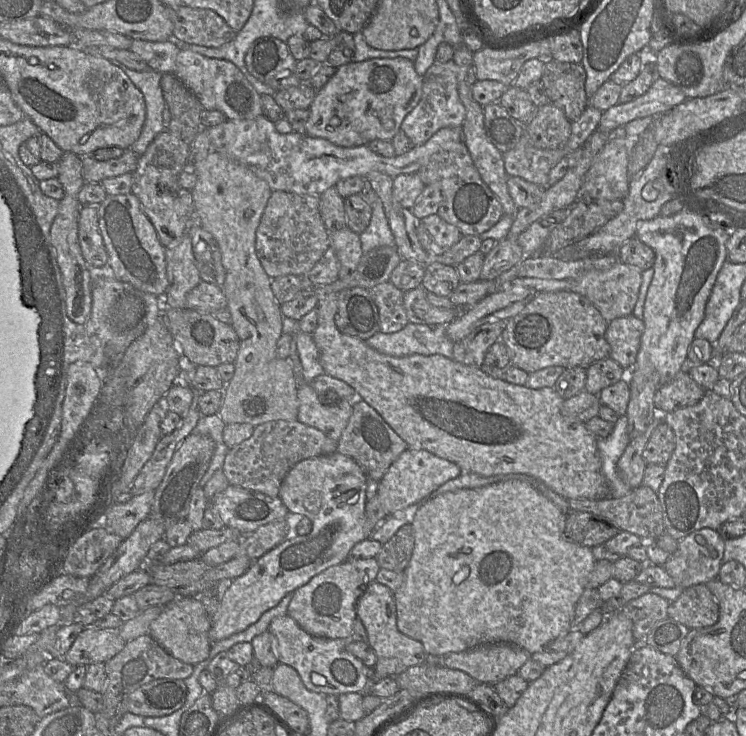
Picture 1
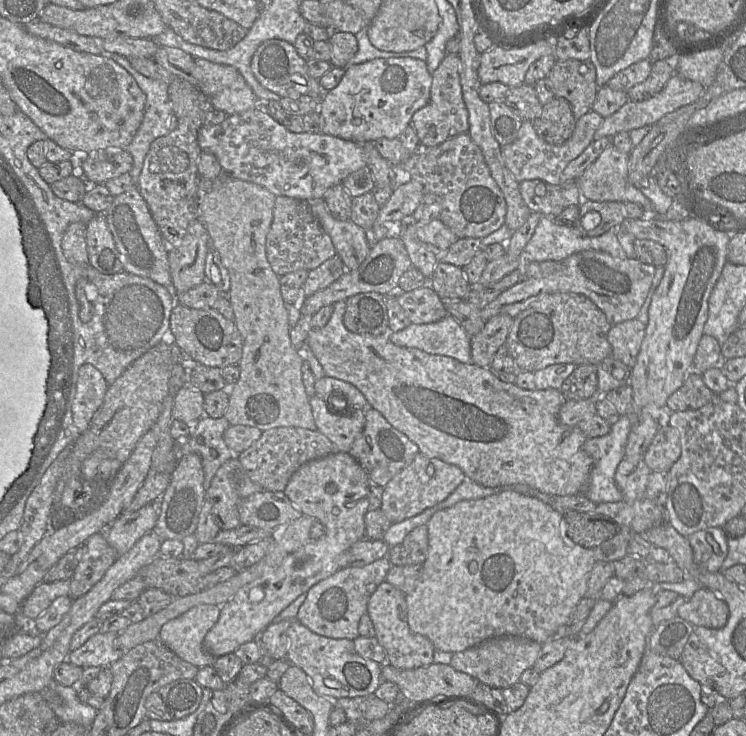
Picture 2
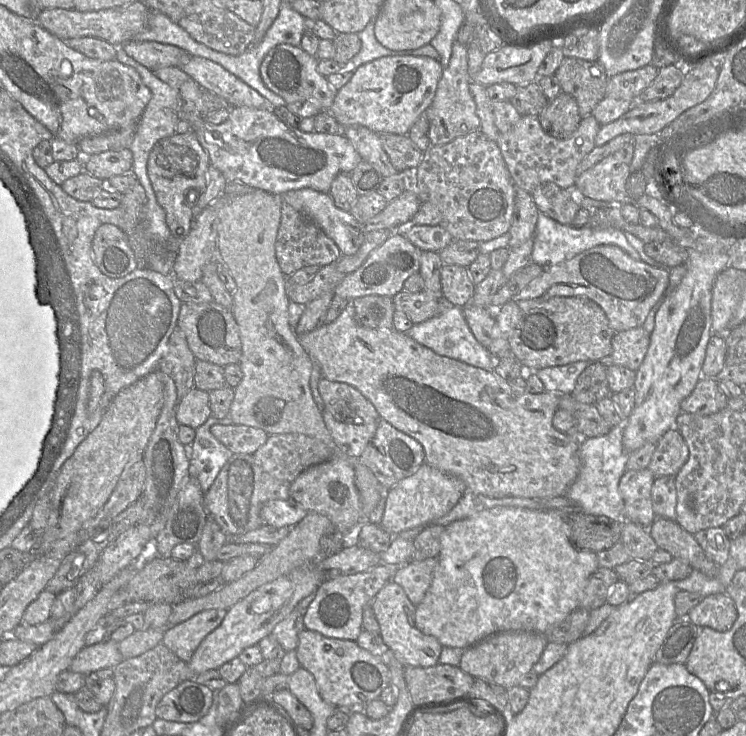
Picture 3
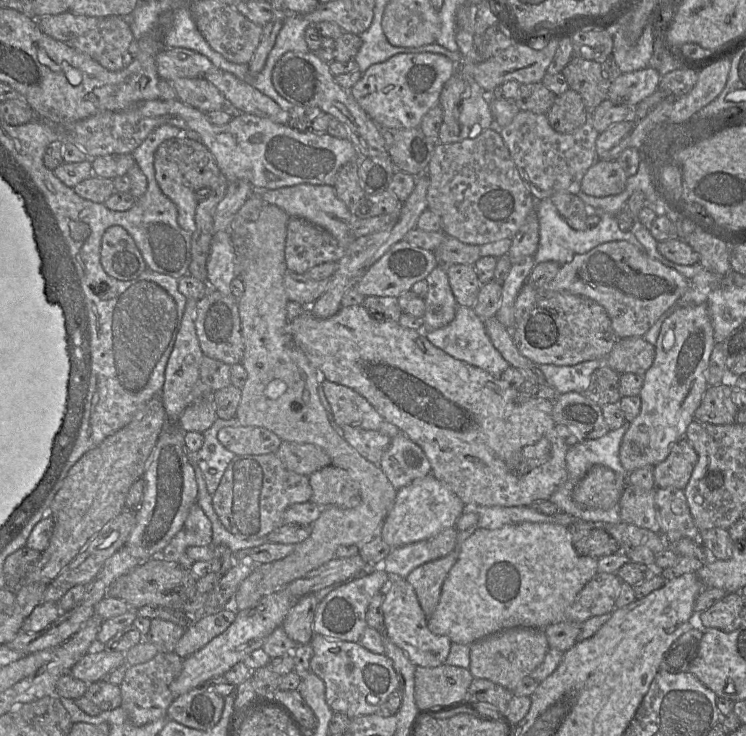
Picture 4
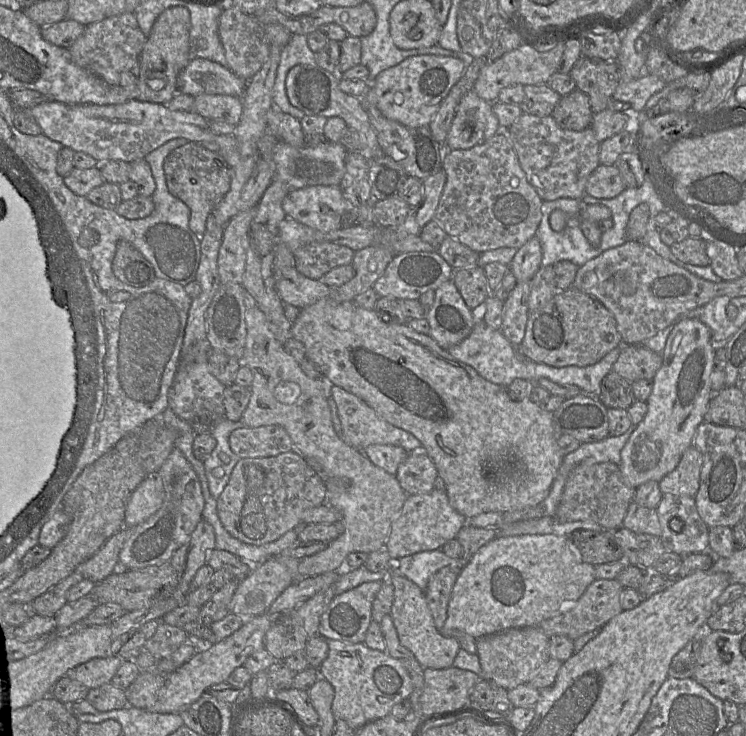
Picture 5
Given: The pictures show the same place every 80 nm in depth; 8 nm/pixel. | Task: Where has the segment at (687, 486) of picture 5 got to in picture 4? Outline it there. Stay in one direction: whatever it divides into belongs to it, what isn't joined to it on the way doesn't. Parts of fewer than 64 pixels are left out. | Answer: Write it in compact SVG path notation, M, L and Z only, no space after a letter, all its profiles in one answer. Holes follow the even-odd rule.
M687 438L674 443L668 457L654 466L655 488L684 490L698 462L698 454Z

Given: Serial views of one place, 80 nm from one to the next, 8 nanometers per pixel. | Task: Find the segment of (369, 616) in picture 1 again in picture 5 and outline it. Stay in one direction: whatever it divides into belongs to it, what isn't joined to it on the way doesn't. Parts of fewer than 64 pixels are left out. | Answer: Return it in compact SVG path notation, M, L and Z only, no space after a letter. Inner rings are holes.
M391 571L394 586L394 600L390 611L400 643L410 650L424 669L446 669L453 666L461 649L459 642L443 635L435 625L424 591L399 572Z

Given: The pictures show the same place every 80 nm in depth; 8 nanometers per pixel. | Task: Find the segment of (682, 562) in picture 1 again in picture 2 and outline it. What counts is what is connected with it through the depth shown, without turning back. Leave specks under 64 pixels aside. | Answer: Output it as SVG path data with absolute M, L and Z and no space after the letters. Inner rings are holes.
M708 527L688 536L696 564L709 572L719 572L728 554L728 539L721 527Z

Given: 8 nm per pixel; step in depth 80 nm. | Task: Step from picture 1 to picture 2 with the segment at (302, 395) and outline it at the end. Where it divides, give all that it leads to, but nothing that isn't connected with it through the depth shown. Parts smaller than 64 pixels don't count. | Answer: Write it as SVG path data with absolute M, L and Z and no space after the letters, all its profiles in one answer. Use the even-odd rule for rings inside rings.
M318 396L310 398L310 405L316 430L335 444L338 452L348 453L352 443L363 430L365 423L363 410L353 409L348 403L348 411L345 414L335 414Z

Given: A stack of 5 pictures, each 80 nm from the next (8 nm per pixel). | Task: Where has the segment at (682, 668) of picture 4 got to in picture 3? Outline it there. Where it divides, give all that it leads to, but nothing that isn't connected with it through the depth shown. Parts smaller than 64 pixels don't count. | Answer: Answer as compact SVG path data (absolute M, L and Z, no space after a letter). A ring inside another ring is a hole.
M677 617L658 648L655 661L661 664L685 664L702 628L693 624L688 617Z

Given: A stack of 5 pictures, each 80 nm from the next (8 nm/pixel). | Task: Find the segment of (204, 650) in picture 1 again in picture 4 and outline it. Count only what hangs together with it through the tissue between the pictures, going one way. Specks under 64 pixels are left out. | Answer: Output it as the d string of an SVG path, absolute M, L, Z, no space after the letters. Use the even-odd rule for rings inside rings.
M230 607L217 614L206 615L185 628L185 632L175 646L174 653L185 659L213 638L223 633L235 620L236 611Z

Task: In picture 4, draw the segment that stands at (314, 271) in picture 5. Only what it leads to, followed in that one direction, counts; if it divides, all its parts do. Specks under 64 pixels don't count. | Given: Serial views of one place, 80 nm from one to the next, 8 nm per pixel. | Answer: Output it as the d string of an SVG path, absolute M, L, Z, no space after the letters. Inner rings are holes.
M290 217L285 241L287 270L304 275L311 268L327 263L337 263L346 248L326 230L298 217Z

